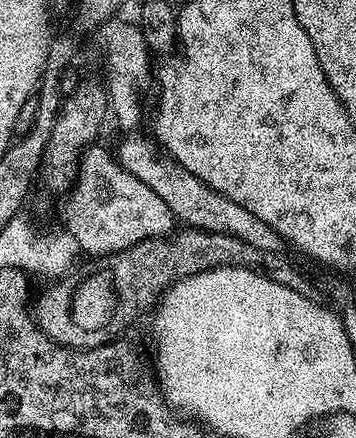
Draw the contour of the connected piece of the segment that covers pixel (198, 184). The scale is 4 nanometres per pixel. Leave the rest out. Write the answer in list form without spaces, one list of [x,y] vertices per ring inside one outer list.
[[[128,132],[123,137],[120,147],[115,147],[114,150],[116,161],[122,169],[130,172],[130,176],[138,176],[138,180],[142,180],[146,188],[151,188],[153,192],[158,192],[158,196],[162,196],[166,208],[170,208],[177,223],[206,232],[225,233],[226,236],[237,237],[263,251],[285,253],[284,237],[270,228],[266,220],[258,220],[254,212],[242,208],[242,204],[234,204],[234,200],[222,196],[222,192],[210,188],[205,182],[198,180],[198,176],[186,172],[186,168],[179,166],[151,137],[143,138],[140,132]]]

